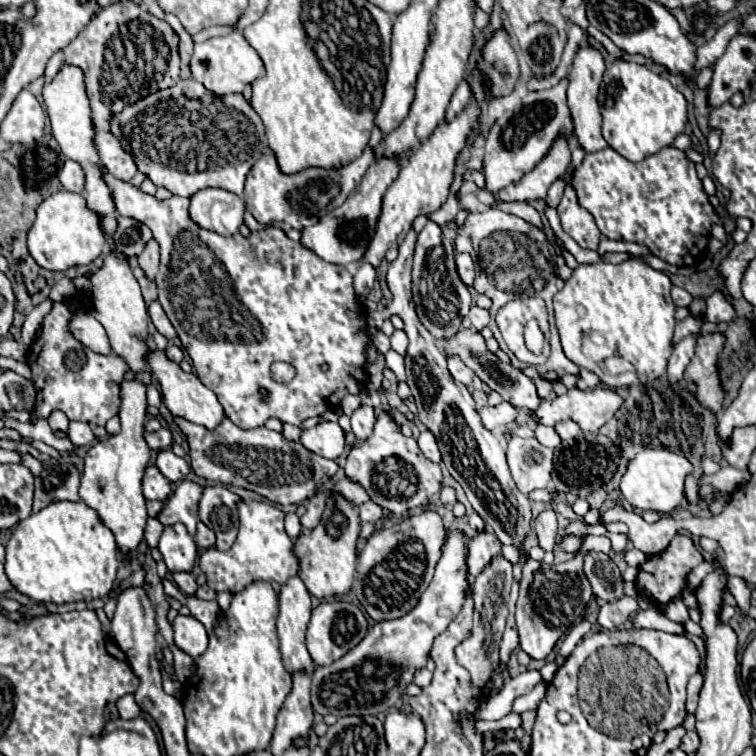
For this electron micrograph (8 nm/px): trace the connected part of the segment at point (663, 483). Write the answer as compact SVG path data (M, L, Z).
M644 449L630 461L630 465L622 477L620 489L622 489L624 499L630 505L634 505L642 511L650 509L650 511L668 515L676 507L680 507L680 503L684 499L684 479L688 475L692 475L692 469L694 469L692 463L680 453L674 453L668 449Z

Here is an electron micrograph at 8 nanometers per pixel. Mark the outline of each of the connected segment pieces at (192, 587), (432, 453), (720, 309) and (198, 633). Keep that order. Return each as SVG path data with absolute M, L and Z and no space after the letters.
M174 573L172 577L174 577L174 581L176 581L176 585L180 587L182 593L186 593L186 595L194 595L196 593L198 585L196 585L196 579L190 573Z
M424 429L424 431L420 433L420 437L418 437L418 447L420 447L420 451L422 451L430 461L440 463L440 451L438 451L436 439L434 439L434 435L432 435L428 429Z
M714 291L708 299L706 299L706 319L712 323L728 323L734 317L734 305L732 301L722 293L722 291Z
M178 615L172 621L174 643L178 649L188 653L192 659L198 659L208 647L208 633L204 625L192 615Z

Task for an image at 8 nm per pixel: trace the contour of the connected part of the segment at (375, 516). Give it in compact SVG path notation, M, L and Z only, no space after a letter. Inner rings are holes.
M372 501L362 503L358 509L360 509L360 521L362 523L376 523L382 517L382 509L376 503L372 503Z

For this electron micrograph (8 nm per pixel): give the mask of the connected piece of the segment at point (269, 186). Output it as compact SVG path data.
M378 127L372 129L372 137L364 153L346 167L340 169L306 169L296 175L284 175L278 169L274 153L262 155L246 175L246 209L256 217L258 223L277 227L284 232L290 229L304 229L314 225L322 215L334 211L338 205L346 201L346 197L358 187L366 169L374 161L372 147L380 143L382 131Z

